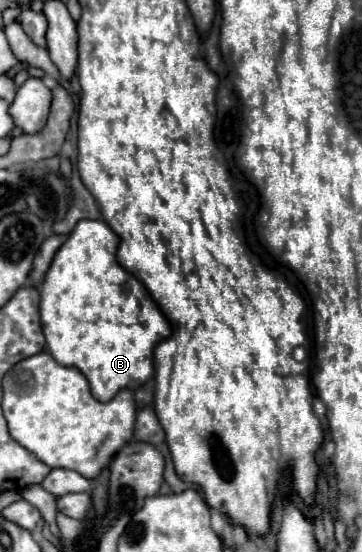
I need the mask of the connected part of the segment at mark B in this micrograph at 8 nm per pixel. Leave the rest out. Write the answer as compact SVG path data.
M80 221L74 231L68 235L68 239L64 241L64 245L58 249L46 277L44 277L44 283L40 287L40 319L42 319L42 329L44 329L44 335L46 335L46 345L48 345L48 351L52 353L52 357L56 357L56 361L64 367L76 367L80 373L84 373L84 377L88 379L90 383L90 389L92 389L92 395L98 399L98 401L110 401L120 389L126 389L128 385L130 387L136 387L136 385L142 385L146 383L152 375L154 375L154 349L156 345L160 345L164 339L168 339L172 335L172 327L168 325L168 319L164 317L164 313L160 311L160 307L152 301L152 297L148 297L148 291L144 289L144 285L132 277L132 273L128 273L126 269L122 269L116 261L116 245L120 243L120 239L116 237L116 233L110 229L110 225L106 221Z

